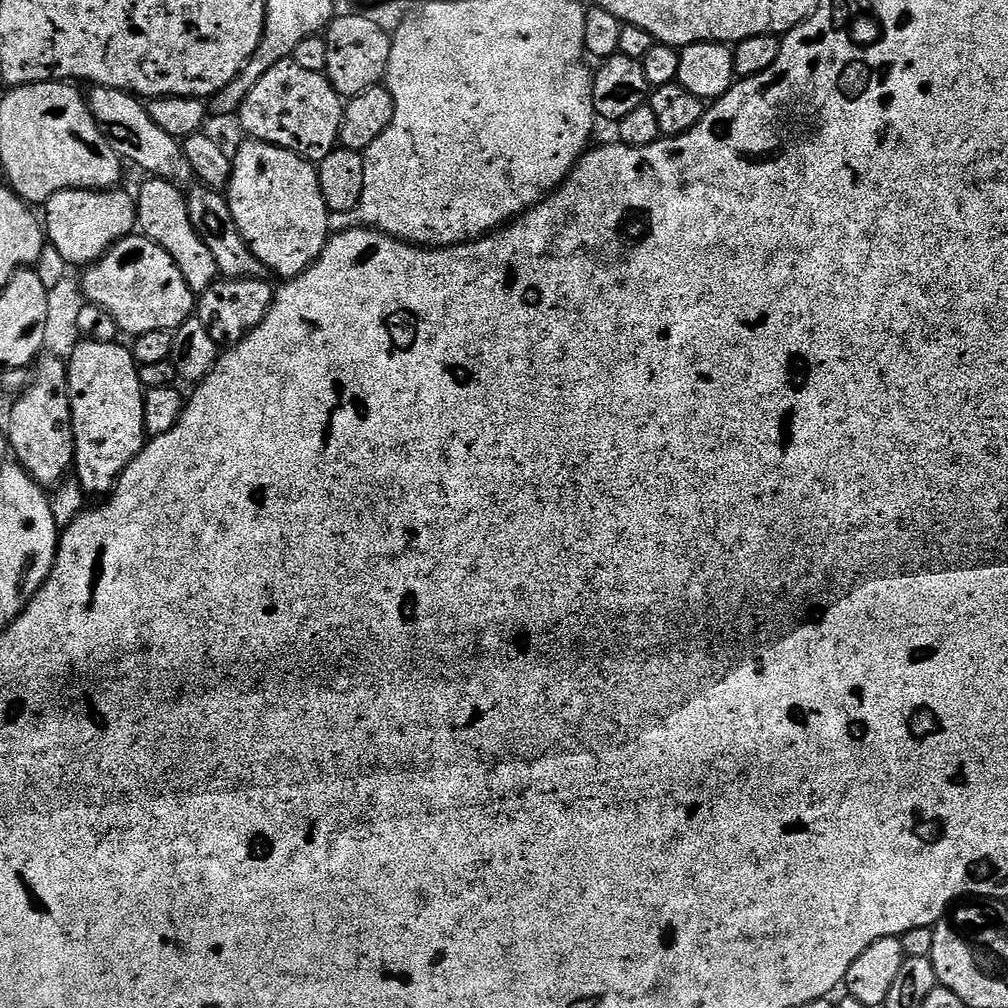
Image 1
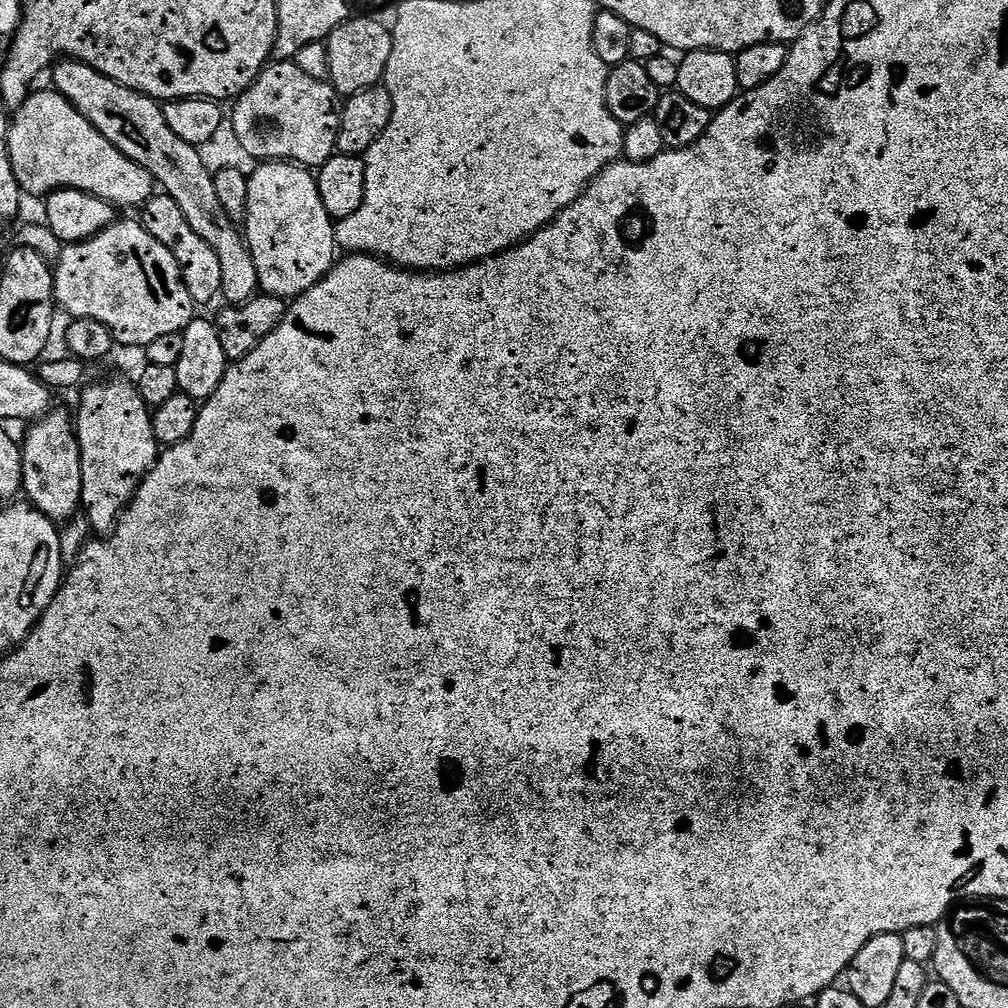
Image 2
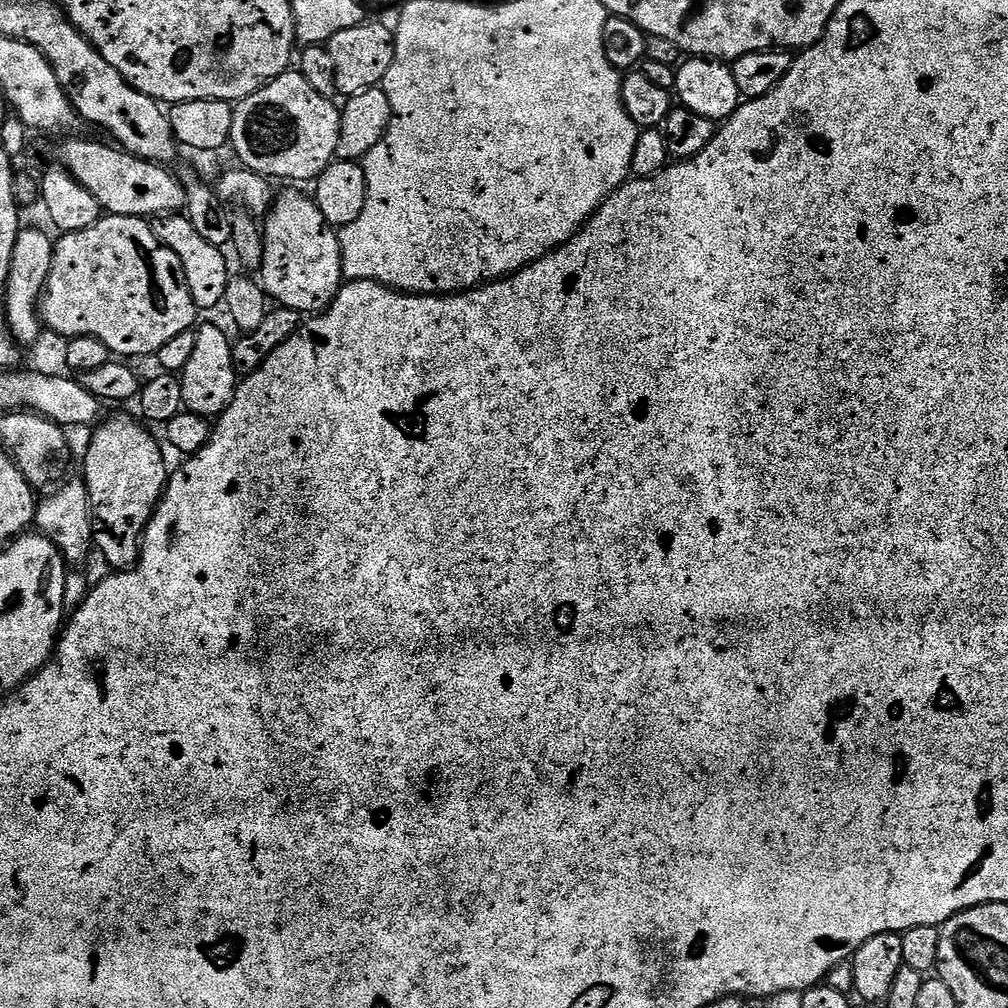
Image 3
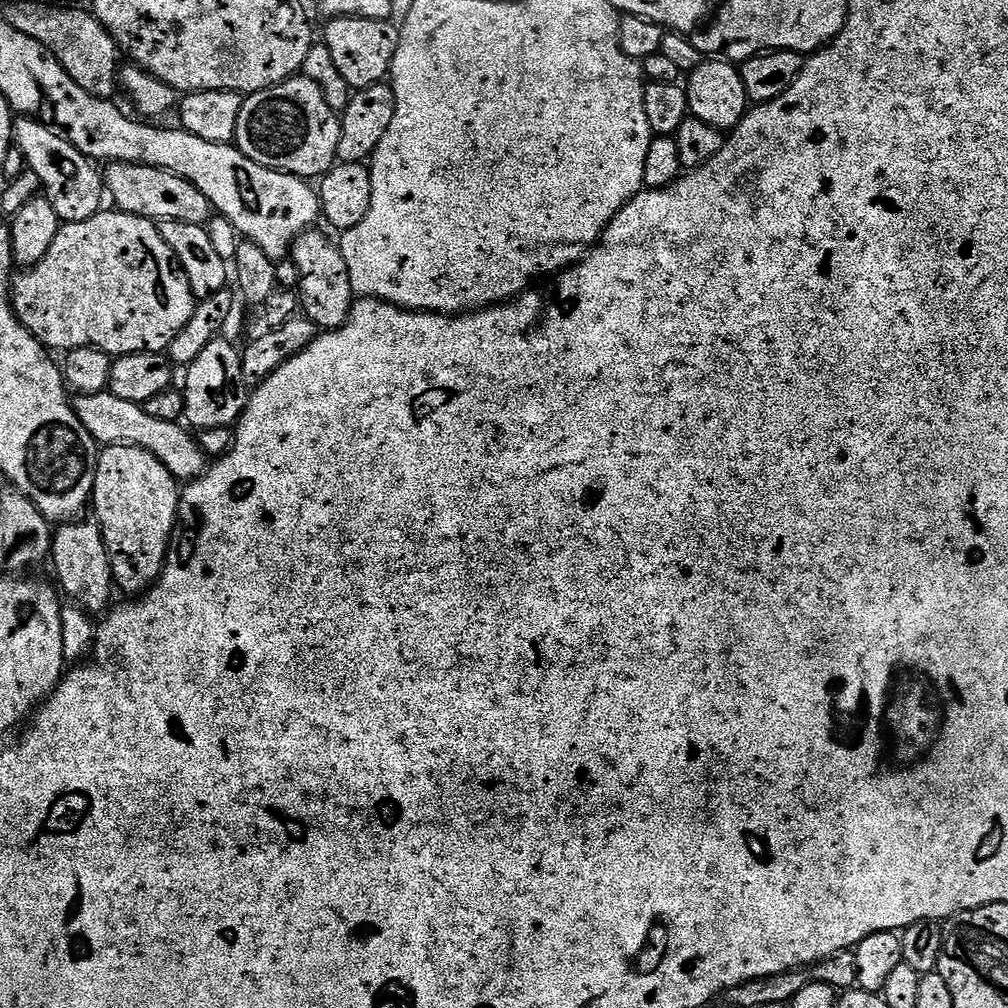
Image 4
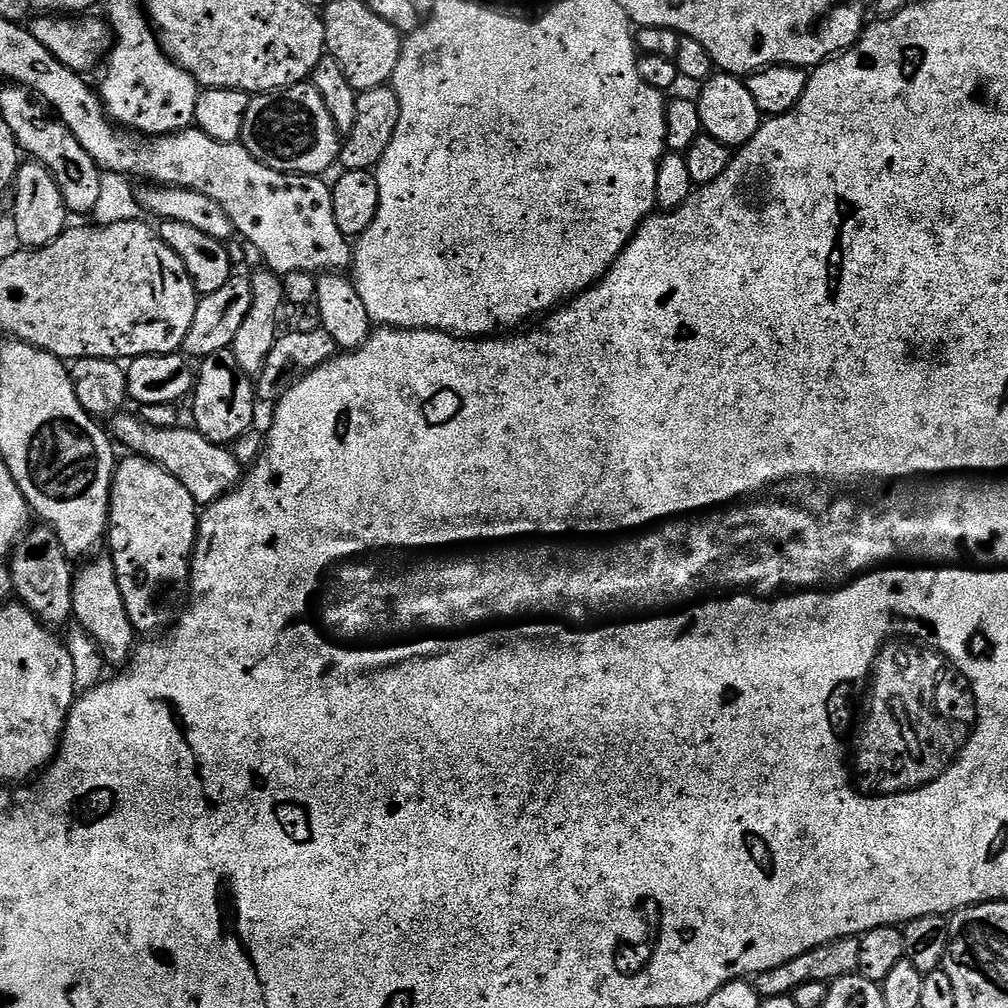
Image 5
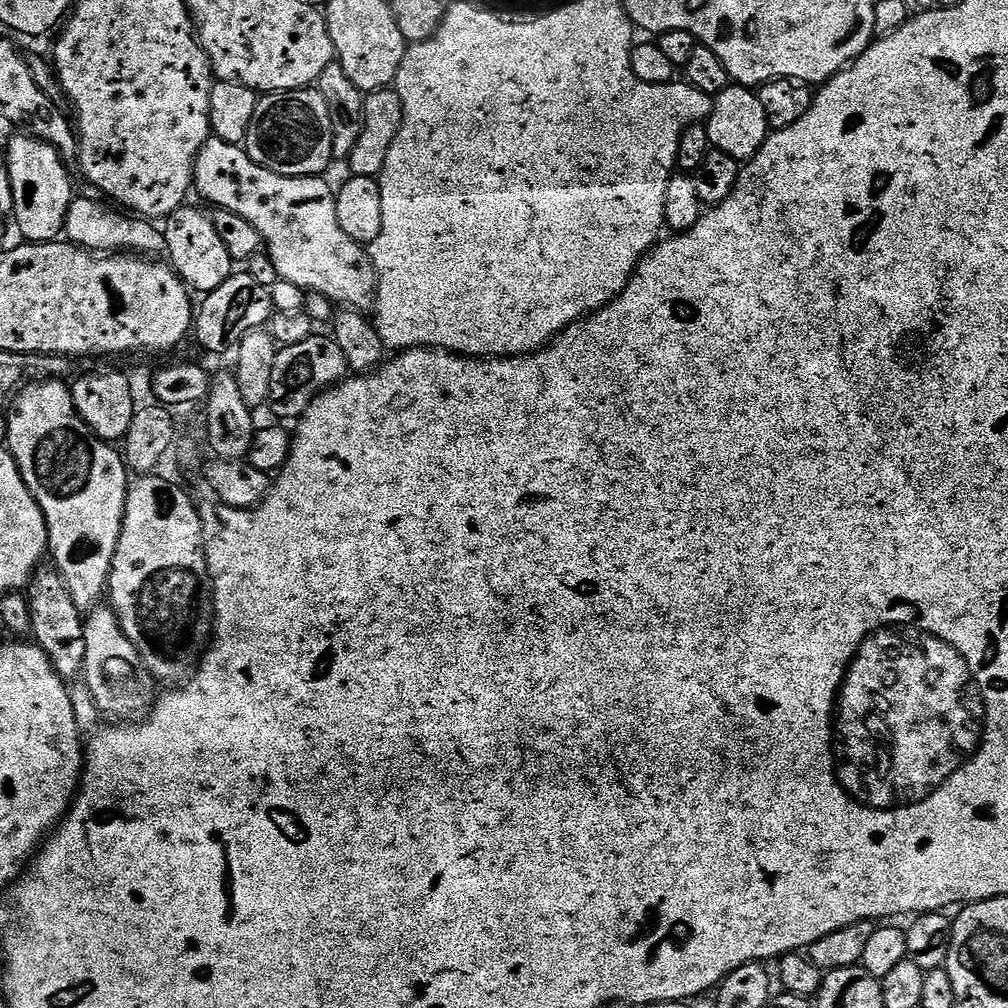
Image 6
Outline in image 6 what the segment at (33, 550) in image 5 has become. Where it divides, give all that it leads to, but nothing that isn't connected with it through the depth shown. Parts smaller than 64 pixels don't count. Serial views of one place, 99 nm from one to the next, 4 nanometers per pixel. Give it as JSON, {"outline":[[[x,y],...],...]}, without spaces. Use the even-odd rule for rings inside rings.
{"outline":[[[44,566],[37,571],[26,589],[26,595],[32,611],[31,639],[44,651],[46,658],[50,658],[54,670],[60,677],[66,682],[75,681],[84,671],[86,658],[85,617],[82,610],[74,606],[74,598],[70,598],[66,582],[52,566]]]}

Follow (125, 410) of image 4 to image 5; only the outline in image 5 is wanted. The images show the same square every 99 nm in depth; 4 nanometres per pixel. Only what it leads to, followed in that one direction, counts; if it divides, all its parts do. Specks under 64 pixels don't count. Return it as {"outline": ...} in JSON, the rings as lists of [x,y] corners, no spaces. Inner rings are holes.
{"outline":[[[117,414],[111,417],[110,435],[121,449],[137,456],[145,456],[158,466],[162,466],[171,476],[178,478],[186,490],[196,500],[197,505],[213,504],[220,496],[232,491],[242,479],[242,464],[225,445],[210,442],[197,432],[195,427],[177,426],[175,428],[159,428],[150,426],[140,419],[139,415],[124,416]]]}

